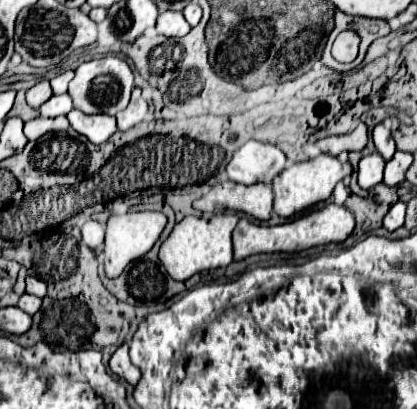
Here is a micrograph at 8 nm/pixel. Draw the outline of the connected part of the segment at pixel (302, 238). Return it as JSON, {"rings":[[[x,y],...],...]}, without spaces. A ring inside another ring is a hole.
{"rings":[[[329,203],[319,211],[313,211],[309,215],[295,219],[295,221],[275,225],[275,227],[255,225],[255,223],[249,223],[243,217],[233,231],[233,259],[241,261],[241,259],[255,255],[255,253],[281,253],[281,251],[283,253],[295,253],[295,251],[303,251],[303,249],[309,249],[309,247],[317,247],[317,245],[341,243],[351,235],[353,227],[355,227],[353,213],[345,207],[335,205],[335,203]]]}

